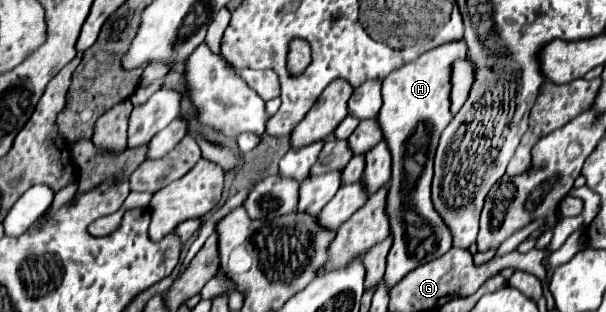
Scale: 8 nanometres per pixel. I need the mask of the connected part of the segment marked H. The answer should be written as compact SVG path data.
M450 41L408 61L382 83L384 105L378 113L384 139L392 153L392 179L388 191L388 217L394 243L388 255L384 285L392 289L412 269L438 259L452 247L452 233L436 213L430 199L432 161L440 133L450 123L450 73L458 59L466 57L466 41Z

